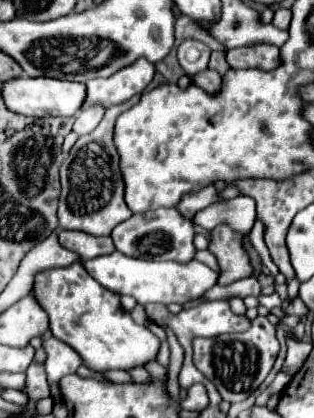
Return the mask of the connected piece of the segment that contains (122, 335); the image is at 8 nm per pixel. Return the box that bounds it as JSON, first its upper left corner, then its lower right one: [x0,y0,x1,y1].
[34,263,160,371]

